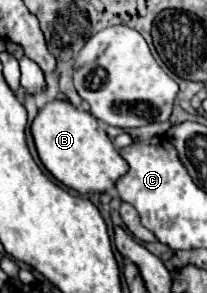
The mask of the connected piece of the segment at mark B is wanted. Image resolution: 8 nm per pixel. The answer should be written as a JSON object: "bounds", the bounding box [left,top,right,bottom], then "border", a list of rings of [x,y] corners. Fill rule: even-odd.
{"bounds":[31,100,127,194],"border":[[[69,100],[47,102],[37,112],[37,118],[31,124],[31,134],[43,166],[61,184],[77,190],[79,194],[105,192],[127,172],[125,160],[113,148],[97,118],[93,118],[89,112],[77,110]]]}

